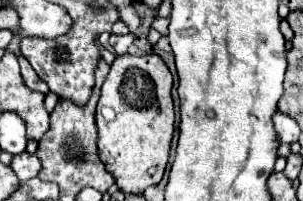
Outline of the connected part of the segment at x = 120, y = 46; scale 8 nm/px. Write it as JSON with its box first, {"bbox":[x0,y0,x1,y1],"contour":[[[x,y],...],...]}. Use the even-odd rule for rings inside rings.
{"bbox":[108,34,134,56],"contour":[[[110,34],[110,40],[108,42],[114,48],[114,52],[118,56],[122,56],[122,54],[128,54],[128,48],[134,42],[134,36],[132,34],[126,34],[126,36],[114,36],[114,34]]]}

